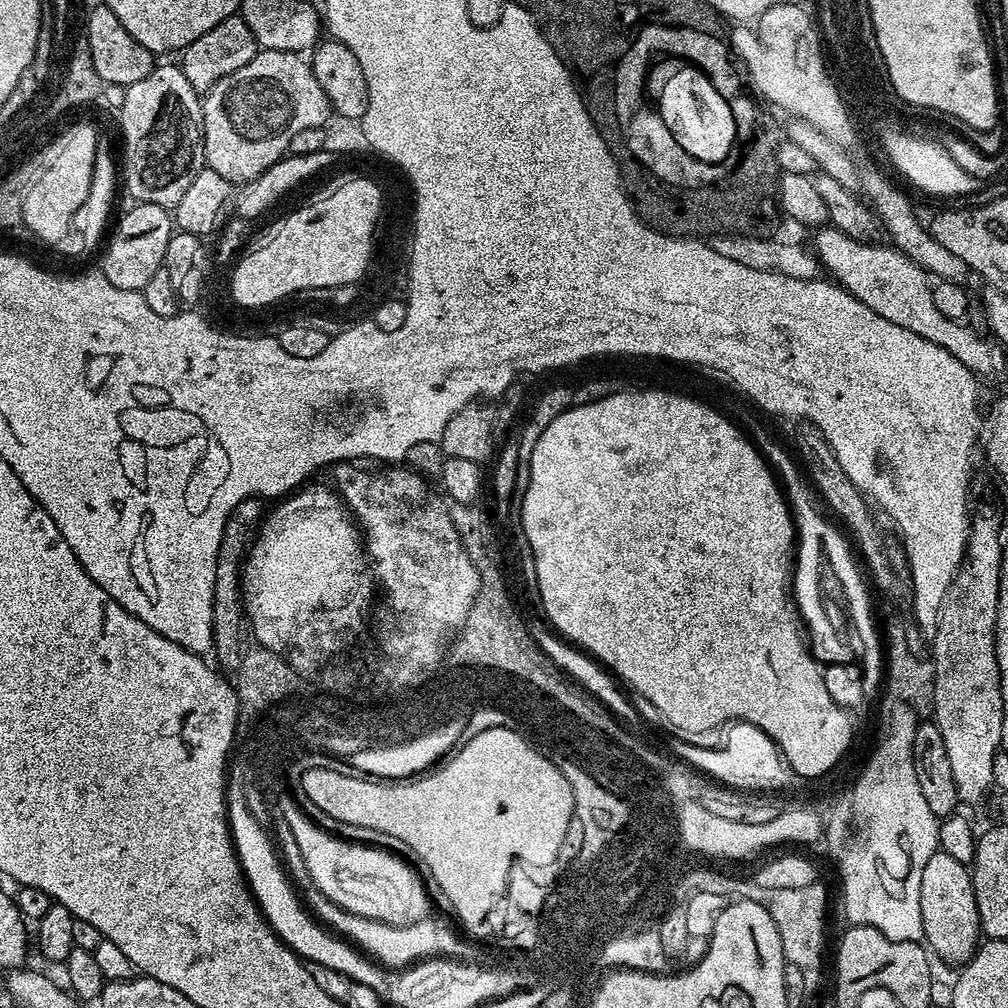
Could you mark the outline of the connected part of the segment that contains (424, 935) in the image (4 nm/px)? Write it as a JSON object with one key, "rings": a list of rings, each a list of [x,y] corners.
{"rings":[[[281,819],[279,823],[275,825],[275,828],[276,832],[274,830],[274,836],[278,841],[279,851],[282,853],[283,863],[290,873],[295,887],[302,893],[307,907],[311,909],[333,933],[347,938],[361,953],[367,954],[373,961],[379,962],[381,965],[387,966],[392,970],[400,970],[403,969],[405,965],[412,966],[419,961],[423,961],[425,957],[432,958],[436,956],[431,948],[440,948],[440,946],[442,946],[442,940],[444,940],[444,938],[442,938],[440,928],[433,927],[433,924],[387,924],[381,920],[366,918],[365,916],[354,914],[353,912],[347,912],[345,908],[338,906],[330,898],[326,898],[326,894],[322,894],[314,886],[314,882],[310,878],[310,870],[306,870],[306,862],[302,862],[302,850],[298,850],[298,842],[294,839],[294,830],[290,830],[290,822]]]}

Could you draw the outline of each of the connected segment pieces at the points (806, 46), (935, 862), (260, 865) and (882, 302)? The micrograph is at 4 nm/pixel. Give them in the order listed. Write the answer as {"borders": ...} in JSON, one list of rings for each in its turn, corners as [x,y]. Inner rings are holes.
{"borders":[[[[777,2],[756,17],[754,23],[733,27],[731,35],[733,53],[741,65],[744,63],[748,67],[753,86],[770,103],[789,112],[789,117],[817,128],[827,138],[842,137],[848,128],[850,112],[830,71],[829,61],[824,61],[826,48],[813,13],[811,16],[800,4]]],[[[938,850],[922,869],[922,886],[918,886],[918,898],[922,906],[924,940],[935,959],[945,960],[948,964],[956,964],[955,966],[967,964],[975,956],[982,936],[969,865]]],[[[240,832],[240,836],[244,836],[244,840],[240,840],[240,844],[244,844],[244,858],[240,861],[244,878],[248,882],[248,887],[251,888],[253,896],[256,897],[260,911],[263,912],[268,920],[268,925],[272,927],[277,936],[297,956],[322,963],[331,970],[341,971],[342,974],[346,974],[360,983],[365,983],[366,986],[380,988],[380,976],[376,976],[377,965],[365,959],[351,943],[345,942],[339,935],[321,927],[306,911],[301,897],[294,891],[293,885],[282,867],[281,857],[274,844],[264,844],[266,836],[248,836],[248,832]]],[[[833,226],[821,227],[815,236],[814,251],[823,271],[828,271],[827,275],[858,298],[858,302],[870,306],[874,314],[882,314],[886,322],[894,322],[894,326],[902,326],[902,330],[910,330],[910,334],[918,334],[918,338],[942,346],[942,350],[954,354],[954,358],[965,364],[977,378],[996,376],[1003,370],[1005,349],[995,339],[967,328],[967,323],[951,320],[940,313],[934,307],[929,273],[917,266],[905,252],[895,246],[883,248],[880,242],[855,240]]]]}

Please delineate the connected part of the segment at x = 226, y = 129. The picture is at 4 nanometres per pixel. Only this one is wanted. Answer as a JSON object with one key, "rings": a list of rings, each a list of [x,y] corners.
{"rings":[[[260,50],[257,51],[254,58],[250,58],[250,62],[246,62],[246,66],[242,66],[242,70],[234,70],[234,74],[226,74],[226,78],[218,78],[218,82],[214,82],[214,86],[203,93],[202,107],[204,109],[204,162],[207,167],[218,170],[218,174],[222,174],[222,178],[226,178],[233,184],[239,186],[248,180],[258,178],[258,174],[262,174],[270,166],[274,166],[280,160],[283,160],[288,152],[288,143],[290,138],[294,138],[294,134],[298,134],[298,130],[310,130],[311,128],[323,128],[329,122],[328,116],[333,115],[330,102],[326,98],[326,90],[322,90],[322,86],[318,86],[318,78],[314,78],[312,73],[312,65],[303,55],[294,52],[283,52],[282,50]]]}

